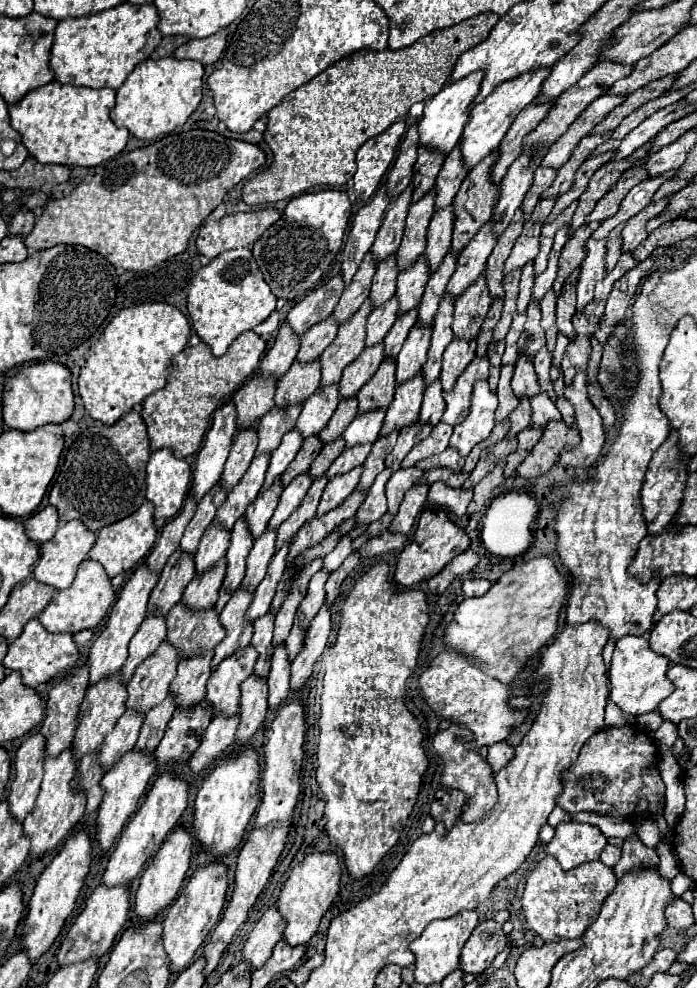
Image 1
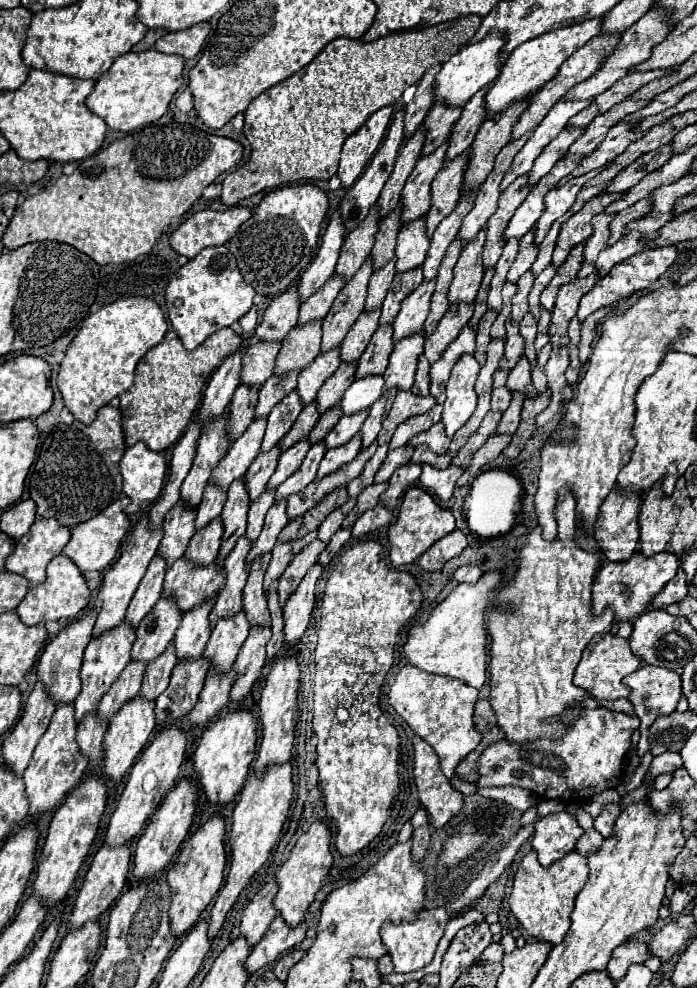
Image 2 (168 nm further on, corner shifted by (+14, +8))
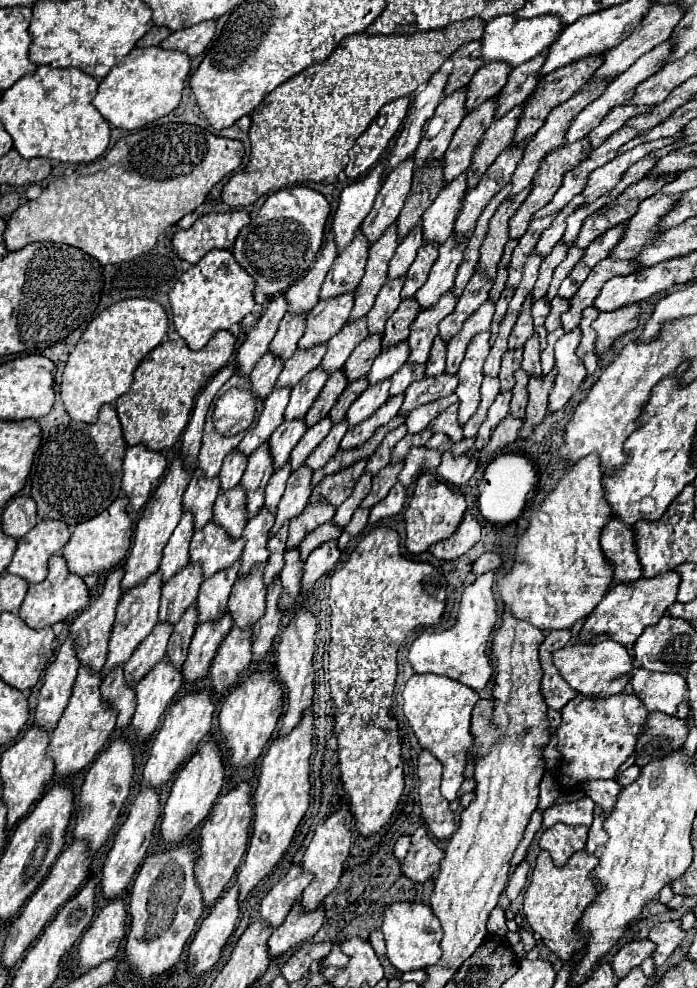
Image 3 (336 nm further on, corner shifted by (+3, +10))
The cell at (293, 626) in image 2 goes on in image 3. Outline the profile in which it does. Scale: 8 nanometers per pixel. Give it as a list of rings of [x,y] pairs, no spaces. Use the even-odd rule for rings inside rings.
[[[326,541],[320,547],[316,547],[306,559],[306,569],[304,569],[304,577],[302,577],[302,589],[310,591],[314,587],[314,583],[322,577],[322,573],[334,569],[338,559],[340,559],[338,541]]]

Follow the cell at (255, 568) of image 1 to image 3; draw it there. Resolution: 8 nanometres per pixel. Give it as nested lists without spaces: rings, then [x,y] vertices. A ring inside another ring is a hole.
[[[286,463],[284,467],[280,467],[278,471],[274,471],[274,475],[270,477],[268,481],[268,487],[266,487],[266,505],[268,509],[274,513],[276,511],[276,505],[284,493],[284,487],[286,487],[286,479],[290,477],[292,469],[290,469],[290,463]]]

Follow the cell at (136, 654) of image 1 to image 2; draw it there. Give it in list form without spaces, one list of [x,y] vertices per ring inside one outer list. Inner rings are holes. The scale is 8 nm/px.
[[[155,557],[151,561],[151,565],[147,567],[145,579],[141,581],[139,591],[133,595],[127,615],[125,615],[125,623],[131,625],[133,629],[139,627],[141,619],[145,619],[145,615],[149,615],[151,609],[155,607],[155,603],[161,599],[163,577],[165,577],[165,561]]]

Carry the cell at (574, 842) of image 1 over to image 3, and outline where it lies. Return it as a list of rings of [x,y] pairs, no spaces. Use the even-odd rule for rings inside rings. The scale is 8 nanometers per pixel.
[[[556,823],[542,833],[540,847],[552,855],[556,867],[562,867],[576,851],[582,851],[586,847],[586,835],[586,825]]]

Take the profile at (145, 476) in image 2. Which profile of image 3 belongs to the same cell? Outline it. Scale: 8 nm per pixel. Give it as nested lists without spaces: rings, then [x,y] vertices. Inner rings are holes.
[[[144,445],[126,449],[122,463],[122,491],[130,499],[130,509],[140,511],[148,503],[166,467],[168,461]]]

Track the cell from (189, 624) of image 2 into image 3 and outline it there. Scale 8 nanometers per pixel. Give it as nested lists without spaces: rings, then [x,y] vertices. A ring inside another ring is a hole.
[[[240,561],[202,581],[198,593],[198,623],[214,621],[224,615],[230,589],[238,579],[238,569],[240,569]]]

